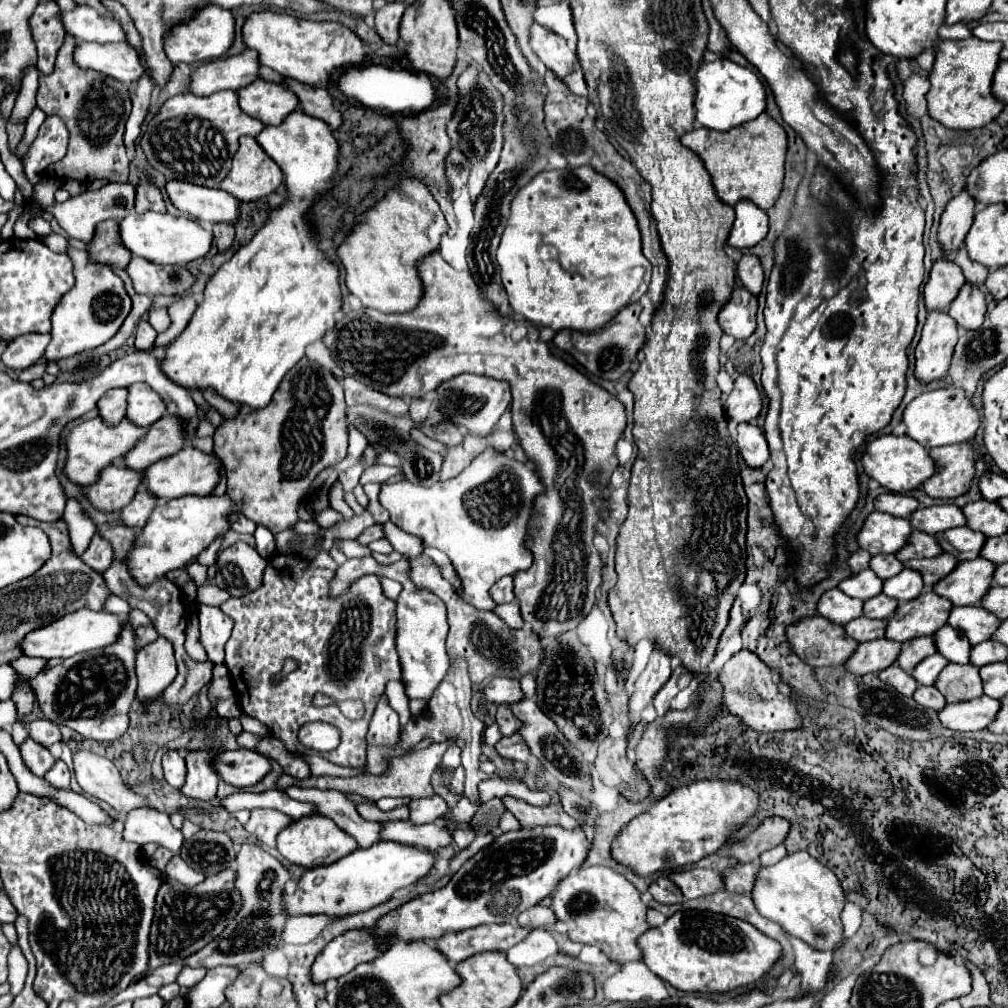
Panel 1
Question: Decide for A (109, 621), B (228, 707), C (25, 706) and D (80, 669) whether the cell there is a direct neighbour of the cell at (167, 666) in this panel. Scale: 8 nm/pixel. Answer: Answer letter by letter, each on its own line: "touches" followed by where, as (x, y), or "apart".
A: apart
B: apart
C: apart
D: touches (136, 676)

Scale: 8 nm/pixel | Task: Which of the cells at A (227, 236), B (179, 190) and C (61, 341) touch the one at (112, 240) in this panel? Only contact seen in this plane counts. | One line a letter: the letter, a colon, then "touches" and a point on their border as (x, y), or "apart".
A: apart
B: apart
C: touches (97, 261)

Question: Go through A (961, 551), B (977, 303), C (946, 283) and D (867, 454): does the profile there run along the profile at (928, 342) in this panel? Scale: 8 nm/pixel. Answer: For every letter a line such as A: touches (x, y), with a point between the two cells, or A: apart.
A: apart
B: touches (953, 320)
C: touches (938, 309)
D: apart

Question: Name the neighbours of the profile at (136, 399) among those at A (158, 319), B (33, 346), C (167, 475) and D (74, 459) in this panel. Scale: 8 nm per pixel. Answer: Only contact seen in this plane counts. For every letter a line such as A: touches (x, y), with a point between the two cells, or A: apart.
A: apart
B: apart
C: apart
D: touches (134, 423)

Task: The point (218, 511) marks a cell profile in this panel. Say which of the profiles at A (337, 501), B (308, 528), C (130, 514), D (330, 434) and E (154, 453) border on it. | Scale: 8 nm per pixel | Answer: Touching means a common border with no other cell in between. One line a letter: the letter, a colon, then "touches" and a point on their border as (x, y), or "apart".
A: apart
B: apart
C: touches (150, 513)
D: touches (235, 501)
E: apart

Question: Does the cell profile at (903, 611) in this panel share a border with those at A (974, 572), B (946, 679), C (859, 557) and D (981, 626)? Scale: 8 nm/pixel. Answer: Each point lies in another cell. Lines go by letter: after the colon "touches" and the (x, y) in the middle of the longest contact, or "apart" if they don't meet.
A: touches (942, 596)
B: apart
C: apart
D: touches (948, 614)

